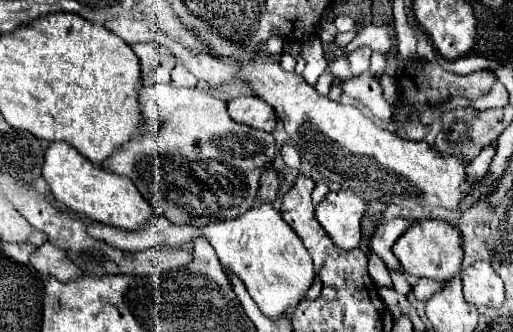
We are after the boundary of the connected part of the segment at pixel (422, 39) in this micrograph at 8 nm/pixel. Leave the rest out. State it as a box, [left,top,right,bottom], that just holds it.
[415,30,435,60]

